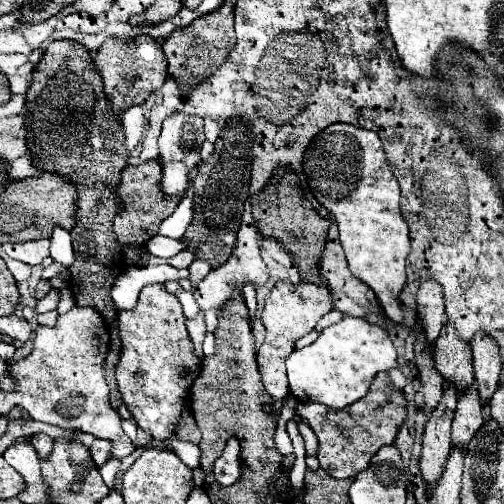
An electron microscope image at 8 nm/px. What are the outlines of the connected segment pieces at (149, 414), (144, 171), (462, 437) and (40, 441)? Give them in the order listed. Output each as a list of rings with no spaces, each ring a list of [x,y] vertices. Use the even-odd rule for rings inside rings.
[[[163,284],[145,286],[139,294],[137,306],[133,310],[119,312],[119,336],[123,342],[123,352],[117,364],[117,382],[123,394],[123,402],[137,420],[139,428],[143,428],[155,440],[165,440],[175,434],[177,418],[185,406],[183,402],[187,400],[189,388],[201,368],[199,360],[193,356],[193,344],[185,330],[185,316],[179,300],[171,296]]]
[[[151,160],[139,166],[125,166],[121,172],[121,182],[115,190],[115,196],[121,200],[121,210],[113,220],[113,232],[117,240],[123,244],[145,244],[159,232],[159,224],[163,218],[173,214],[177,208],[177,198],[163,198],[159,192],[161,180],[161,162]]]
[[[469,388],[459,396],[451,428],[451,444],[465,450],[481,424],[483,424],[483,404],[479,400],[477,390]]]
[[[39,434],[33,437],[31,442],[33,446],[35,446],[35,450],[37,450],[39,458],[43,458],[43,456],[49,456],[51,453],[53,448],[53,440],[49,436],[45,434]]]

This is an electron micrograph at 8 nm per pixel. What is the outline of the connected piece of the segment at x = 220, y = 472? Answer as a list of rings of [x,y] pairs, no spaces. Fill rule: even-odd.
[[[231,436],[225,446],[223,456],[219,460],[215,460],[215,464],[213,464],[213,474],[215,474],[217,482],[229,486],[239,480],[239,476],[241,476],[239,455],[240,443],[236,437]]]

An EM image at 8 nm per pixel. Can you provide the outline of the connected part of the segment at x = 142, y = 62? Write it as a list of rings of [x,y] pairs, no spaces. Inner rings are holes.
[[[147,34],[135,36],[129,42],[109,38],[99,48],[93,64],[95,64],[95,70],[99,72],[99,76],[103,78],[105,94],[117,116],[121,116],[123,110],[127,110],[127,106],[137,106],[137,102],[147,100],[149,94],[155,92],[157,88],[161,88],[167,80],[167,60],[163,56],[161,44],[155,42]]]

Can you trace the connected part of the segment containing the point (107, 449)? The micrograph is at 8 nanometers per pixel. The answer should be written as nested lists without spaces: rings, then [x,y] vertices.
[[[97,438],[91,444],[91,456],[93,456],[93,462],[97,466],[103,466],[103,462],[109,458],[109,454],[111,454],[111,442],[107,442],[103,438]]]

